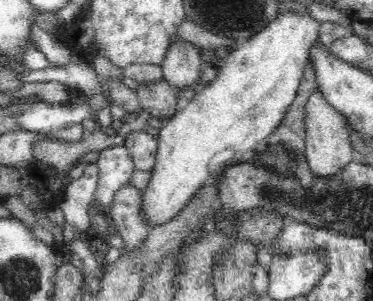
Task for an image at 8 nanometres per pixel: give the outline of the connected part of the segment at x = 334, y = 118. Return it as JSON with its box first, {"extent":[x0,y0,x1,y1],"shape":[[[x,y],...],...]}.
{"extent":[305,89,356,176],"shape":[[[320,89],[310,96],[305,107],[305,156],[311,172],[317,176],[331,176],[332,173],[356,160],[353,141],[346,129],[344,116],[338,113],[328,102]]]}

